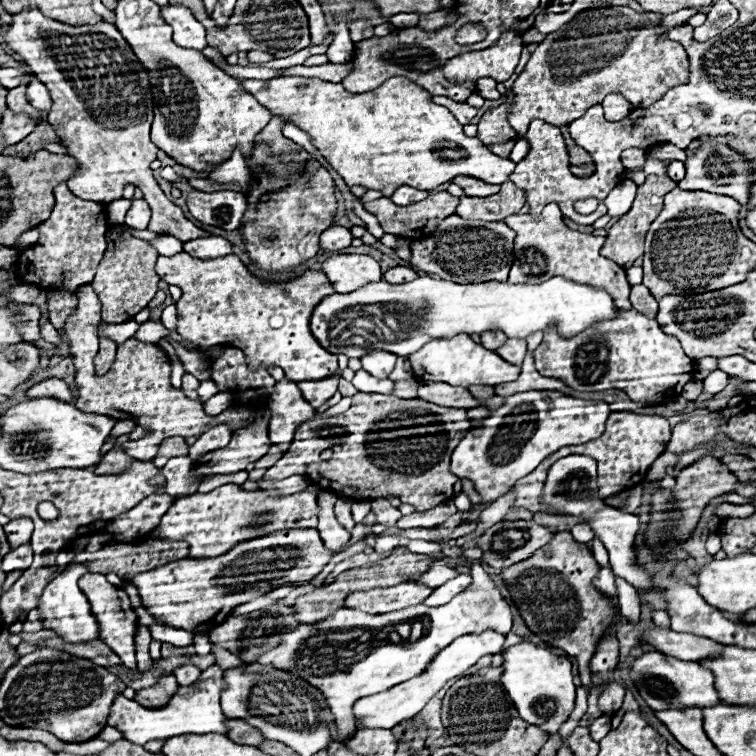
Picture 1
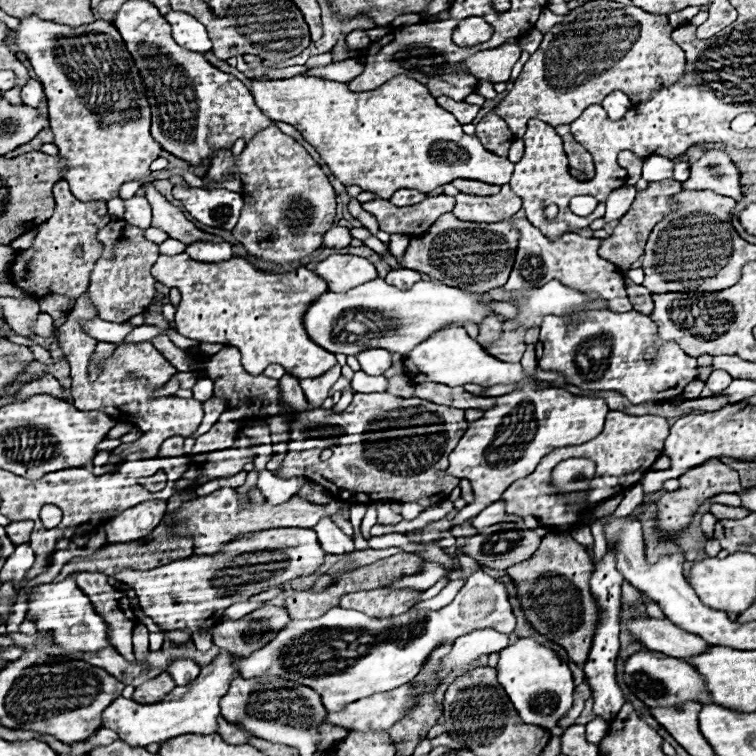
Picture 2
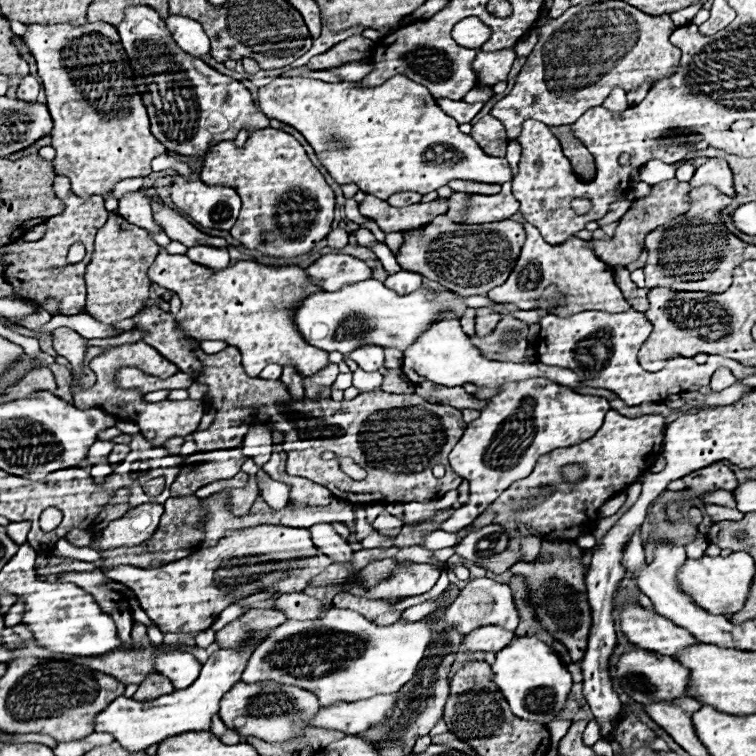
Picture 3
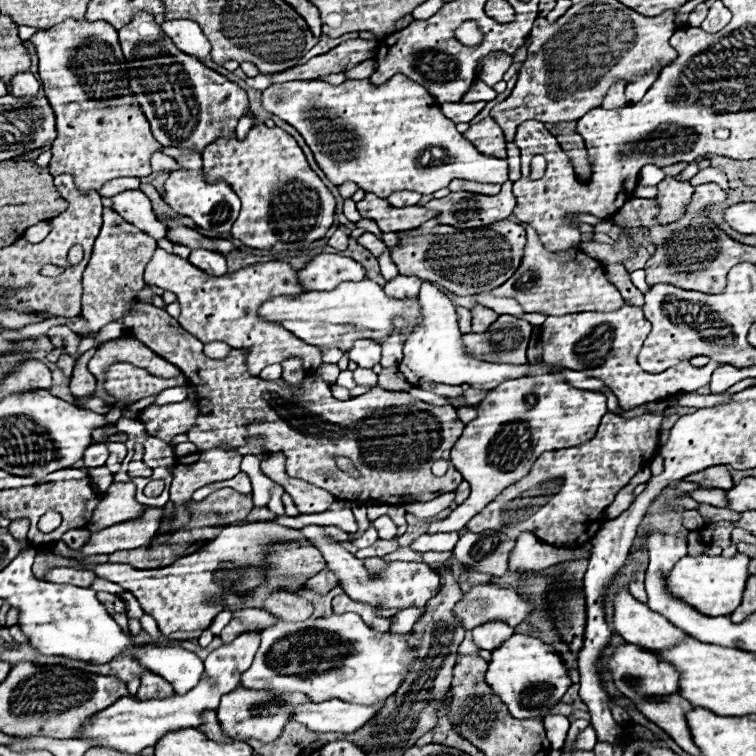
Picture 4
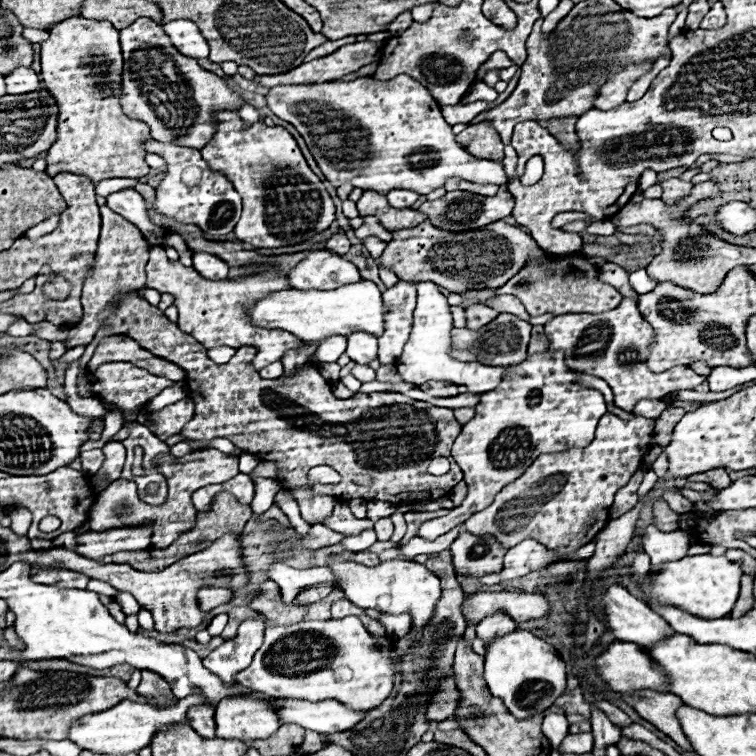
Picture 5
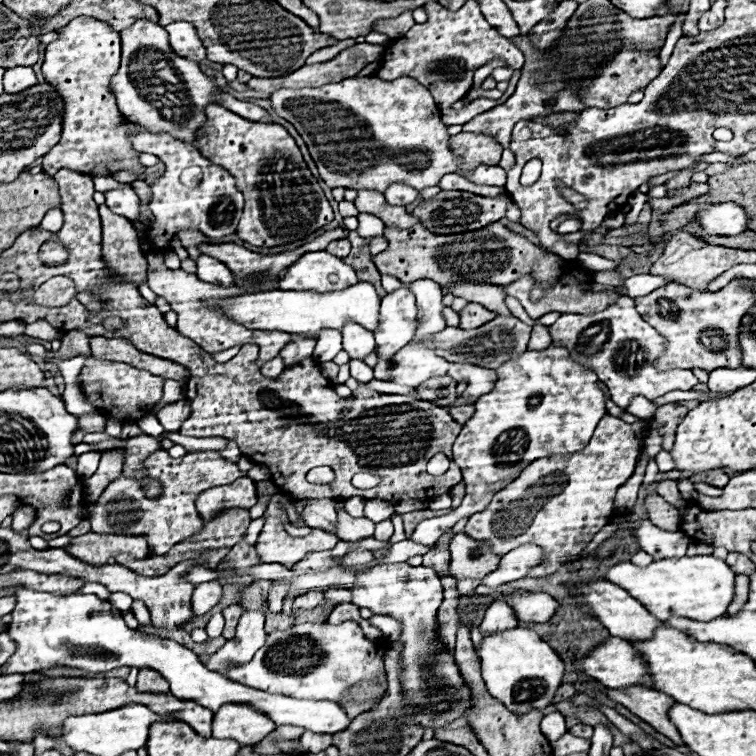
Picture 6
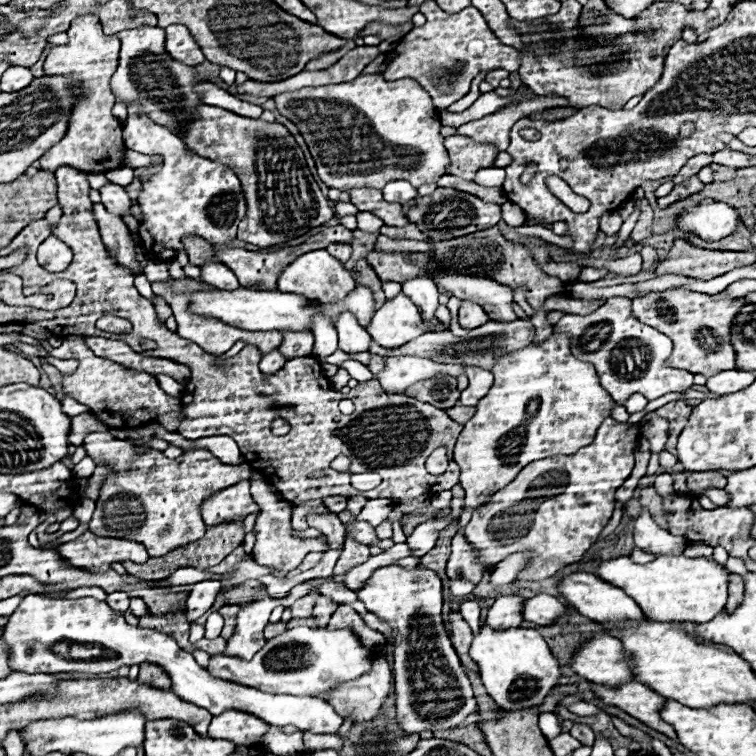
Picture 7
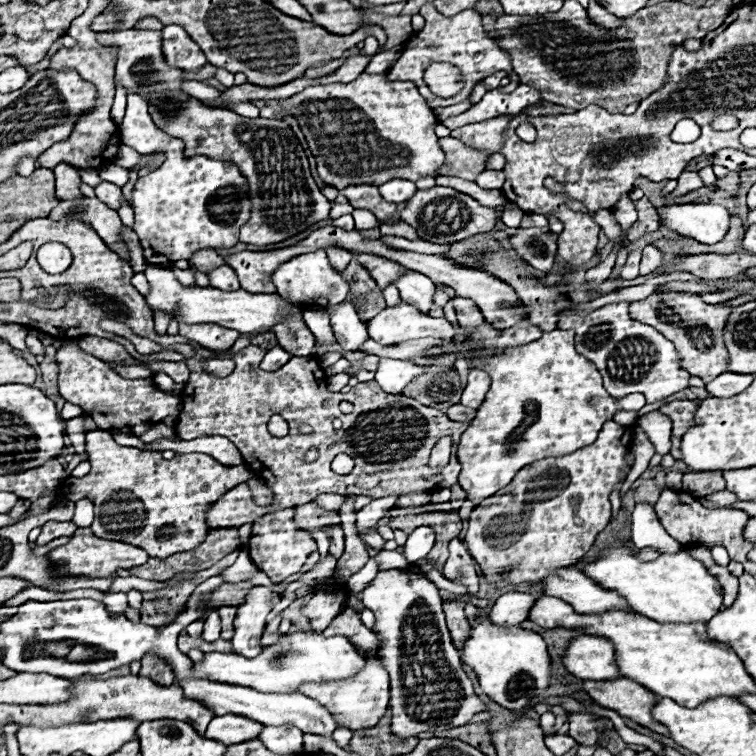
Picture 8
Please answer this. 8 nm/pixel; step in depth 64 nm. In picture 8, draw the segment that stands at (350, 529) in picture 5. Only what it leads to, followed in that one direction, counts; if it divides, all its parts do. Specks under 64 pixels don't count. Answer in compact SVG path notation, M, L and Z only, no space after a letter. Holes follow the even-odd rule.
M364 530L360 534L360 538L370 546L370 548L376 548L376 550L384 550L384 540L380 538L380 534L376 530Z

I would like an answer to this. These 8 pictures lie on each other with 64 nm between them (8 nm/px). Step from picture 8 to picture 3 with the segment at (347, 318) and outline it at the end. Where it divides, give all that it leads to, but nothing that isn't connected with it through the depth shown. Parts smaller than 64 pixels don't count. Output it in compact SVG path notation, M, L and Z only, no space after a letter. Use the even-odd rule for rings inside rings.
M364 344L364 346L358 346L354 352L350 352L348 356L366 372L374 372L384 366L384 350L380 346Z

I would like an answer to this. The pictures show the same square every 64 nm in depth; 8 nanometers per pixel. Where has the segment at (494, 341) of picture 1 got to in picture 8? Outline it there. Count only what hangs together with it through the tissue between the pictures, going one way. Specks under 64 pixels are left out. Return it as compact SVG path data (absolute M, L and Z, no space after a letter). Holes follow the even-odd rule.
M452 298L454 302L454 310L456 310L456 318L460 326L480 326L484 322L482 313L477 306L474 306L472 300L468 298Z

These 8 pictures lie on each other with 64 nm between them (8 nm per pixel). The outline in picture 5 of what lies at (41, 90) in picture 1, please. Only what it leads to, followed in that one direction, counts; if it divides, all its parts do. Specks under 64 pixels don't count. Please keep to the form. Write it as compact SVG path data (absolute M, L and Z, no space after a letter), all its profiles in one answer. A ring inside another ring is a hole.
M16 68L6 74L6 92L8 94L24 94L28 90L38 90L40 80L32 68Z

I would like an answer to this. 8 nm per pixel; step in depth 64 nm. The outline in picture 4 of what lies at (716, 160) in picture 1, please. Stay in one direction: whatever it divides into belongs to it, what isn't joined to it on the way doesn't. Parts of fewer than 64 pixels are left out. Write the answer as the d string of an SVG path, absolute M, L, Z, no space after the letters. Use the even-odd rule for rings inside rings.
M714 166L704 168L704 170L700 170L700 172L690 180L692 186L700 186L700 184L704 184L704 182L716 182L716 184L720 184L722 190L728 190L726 174L724 174L720 168L714 168Z

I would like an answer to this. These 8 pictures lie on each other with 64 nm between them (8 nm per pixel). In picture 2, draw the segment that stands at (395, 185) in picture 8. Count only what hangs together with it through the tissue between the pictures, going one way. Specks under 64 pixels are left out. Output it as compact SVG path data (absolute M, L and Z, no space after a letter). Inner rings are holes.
M398 190L398 192L392 194L390 202L392 202L394 206L412 206L412 204L416 204L416 202L422 202L424 198L426 198L426 194L420 194L420 192L416 192L416 190Z

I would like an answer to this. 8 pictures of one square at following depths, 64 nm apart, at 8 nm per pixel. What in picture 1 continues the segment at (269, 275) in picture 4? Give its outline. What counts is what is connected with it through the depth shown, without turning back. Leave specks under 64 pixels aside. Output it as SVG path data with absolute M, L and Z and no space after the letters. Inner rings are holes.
M186 252L170 258L158 256L156 272L164 282L182 288L182 298L176 302L176 330L188 342L188 350L228 344L244 350L250 370L280 366L286 378L294 382L328 378L328 374L338 370L336 354L324 350L308 330L308 320L316 302L334 292L326 274L306 270L298 278L286 282L268 282L256 278L234 254L198 260Z

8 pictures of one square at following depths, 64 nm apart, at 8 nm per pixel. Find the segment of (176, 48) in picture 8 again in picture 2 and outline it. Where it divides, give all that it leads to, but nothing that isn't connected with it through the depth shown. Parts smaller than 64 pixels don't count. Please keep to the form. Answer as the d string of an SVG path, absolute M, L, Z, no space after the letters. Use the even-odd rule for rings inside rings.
M170 12L166 14L168 24L172 26L172 36L174 40L192 52L210 52L212 44L208 40L208 34L204 30L204 26L200 22L196 22L196 18L192 18L190 14L184 12Z

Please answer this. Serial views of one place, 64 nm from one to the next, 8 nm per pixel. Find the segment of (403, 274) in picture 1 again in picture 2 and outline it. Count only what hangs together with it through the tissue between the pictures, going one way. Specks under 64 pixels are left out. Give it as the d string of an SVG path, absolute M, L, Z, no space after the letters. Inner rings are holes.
M398 268L398 270L390 270L390 272L388 272L386 282L388 282L390 286L400 288L400 290L408 290L408 288L412 288L420 278L422 278L422 276L420 276L418 272L414 272L414 270Z

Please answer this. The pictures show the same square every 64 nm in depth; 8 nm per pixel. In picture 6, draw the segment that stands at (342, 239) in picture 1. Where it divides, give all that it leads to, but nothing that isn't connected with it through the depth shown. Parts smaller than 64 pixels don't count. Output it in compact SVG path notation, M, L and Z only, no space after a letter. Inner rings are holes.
M344 238L344 240L334 240L334 242L328 244L326 250L328 250L330 254L336 254L338 258L346 258L346 256L350 254L350 242L348 242L348 238Z

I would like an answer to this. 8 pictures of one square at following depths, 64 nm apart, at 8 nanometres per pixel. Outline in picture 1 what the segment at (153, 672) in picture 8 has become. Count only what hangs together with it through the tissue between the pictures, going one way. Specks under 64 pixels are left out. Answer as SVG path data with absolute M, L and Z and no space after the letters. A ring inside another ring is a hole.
M172 674L162 676L154 686L138 690L136 702L140 702L142 706L164 706L164 702L172 696L172 690L176 690L176 686L178 686L178 682Z

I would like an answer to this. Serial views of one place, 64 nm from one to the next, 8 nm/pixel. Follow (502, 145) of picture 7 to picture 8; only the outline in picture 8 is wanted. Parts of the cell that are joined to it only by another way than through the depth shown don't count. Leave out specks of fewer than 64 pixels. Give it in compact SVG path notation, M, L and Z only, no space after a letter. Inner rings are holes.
M512 116L492 118L488 122L478 122L478 124L454 130L450 136L462 140L464 146L480 150L484 154L496 154L502 146L502 132L506 130L510 120L512 120Z

